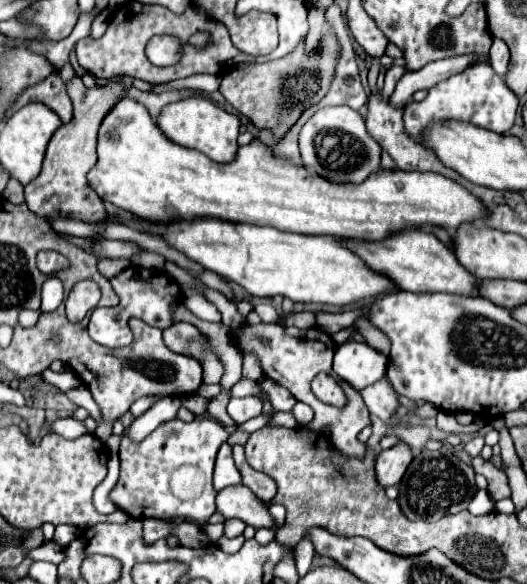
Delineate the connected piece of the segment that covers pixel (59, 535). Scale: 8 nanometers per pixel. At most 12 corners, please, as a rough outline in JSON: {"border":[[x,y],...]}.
{"border":[[56,526],[54,542],[68,546],[78,536],[72,526]]}

